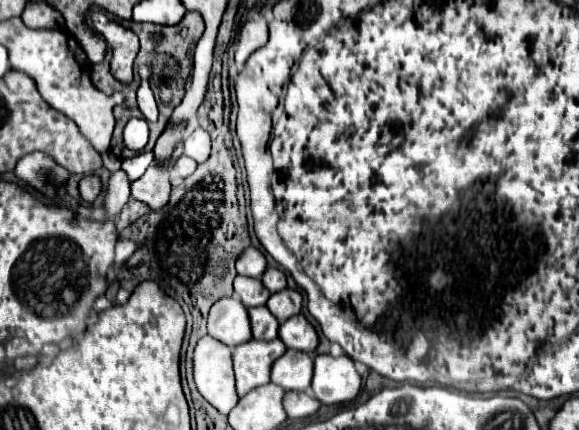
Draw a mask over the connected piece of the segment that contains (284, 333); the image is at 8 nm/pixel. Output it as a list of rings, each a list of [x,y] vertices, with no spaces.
[[[299,314],[297,318],[289,318],[287,322],[283,322],[279,326],[279,338],[283,340],[283,344],[291,350],[301,350],[301,352],[315,352],[319,338],[315,328],[305,320],[303,314]]]

